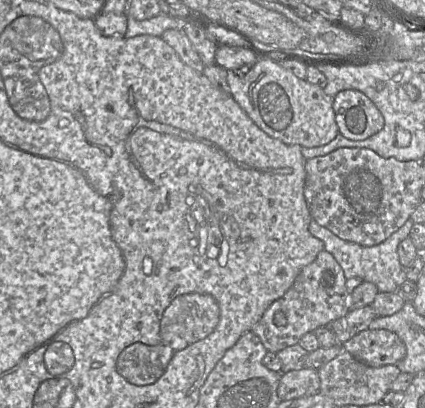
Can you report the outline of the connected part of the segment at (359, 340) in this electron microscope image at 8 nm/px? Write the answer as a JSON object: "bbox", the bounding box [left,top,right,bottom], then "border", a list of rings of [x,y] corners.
{"bbox":[343,329,406,367],"border":[[[366,329],[343,344],[344,350],[372,367],[393,365],[406,355],[406,345],[393,331]]]}

